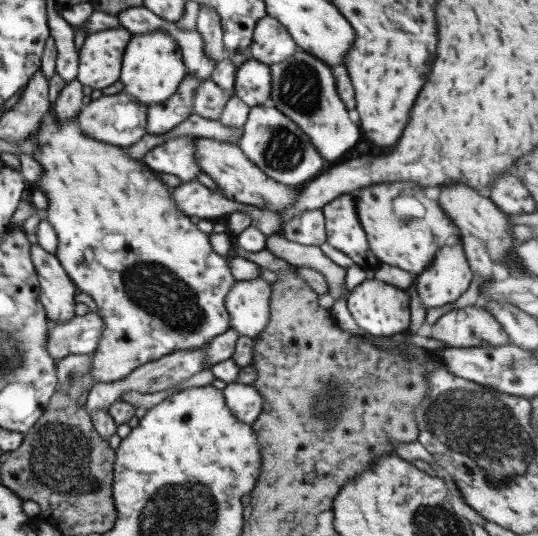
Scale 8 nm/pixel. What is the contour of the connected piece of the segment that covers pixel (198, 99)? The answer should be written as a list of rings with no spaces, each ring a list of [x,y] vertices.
[[[213,78],[204,80],[196,87],[193,112],[204,119],[218,121],[231,97],[216,85]]]

